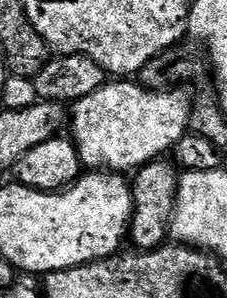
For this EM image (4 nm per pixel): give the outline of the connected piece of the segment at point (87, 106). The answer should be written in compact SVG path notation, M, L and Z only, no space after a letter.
M131 79L112 81L115 81L112 85L111 82L104 84L102 89L93 91L93 95L85 95L85 99L74 102L69 113L69 137L77 147L80 162L88 170L127 175L174 150L178 141L189 133L193 101L179 87L170 91L152 91Z

